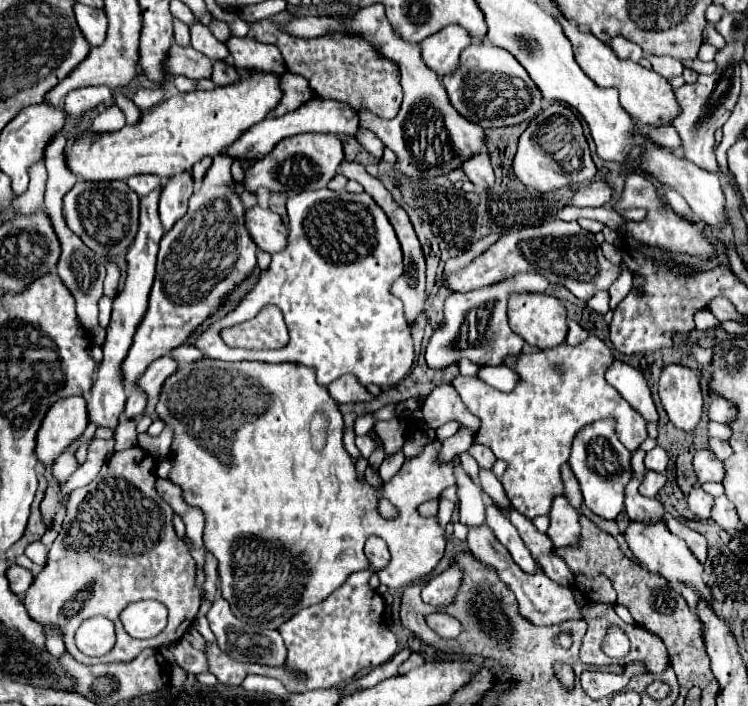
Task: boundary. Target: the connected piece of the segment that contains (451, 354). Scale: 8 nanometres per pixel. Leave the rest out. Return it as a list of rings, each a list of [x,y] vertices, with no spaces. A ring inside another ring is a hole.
[[[518,273],[508,281],[498,281],[486,289],[474,289],[468,293],[452,293],[444,305],[444,319],[434,331],[426,347],[426,363],[432,369],[446,369],[448,365],[458,363],[460,359],[470,359],[476,365],[504,365],[506,357],[518,357],[524,345],[524,339],[518,337],[506,317],[506,303],[512,291],[518,293],[544,293],[550,281],[540,277],[540,273]]]

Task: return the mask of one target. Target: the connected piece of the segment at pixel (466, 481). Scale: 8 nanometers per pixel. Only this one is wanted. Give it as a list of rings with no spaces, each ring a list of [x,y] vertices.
[[[456,457],[456,485],[458,485],[458,507],[460,507],[460,523],[466,527],[476,527],[486,523],[484,515],[484,501],[482,501],[482,489],[478,483],[474,483],[460,467],[460,461]]]

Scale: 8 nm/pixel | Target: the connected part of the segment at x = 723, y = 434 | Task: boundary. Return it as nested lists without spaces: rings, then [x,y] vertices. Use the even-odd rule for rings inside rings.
[[[713,421],[708,424],[707,435],[710,435],[710,437],[718,437],[718,439],[722,439],[722,441],[728,441],[728,439],[732,437],[728,425],[720,425],[720,423]]]

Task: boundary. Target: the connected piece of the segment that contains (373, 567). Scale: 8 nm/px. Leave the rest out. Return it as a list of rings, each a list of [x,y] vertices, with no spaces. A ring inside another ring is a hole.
[[[372,535],[366,541],[364,553],[370,561],[370,567],[358,573],[352,573],[348,581],[336,589],[326,601],[306,607],[300,613],[296,613],[290,621],[282,623],[278,627],[286,649],[288,649],[288,659],[286,667],[264,667],[256,663],[240,663],[230,659],[226,653],[220,651],[216,643],[206,643],[204,655],[208,659],[208,671],[216,675],[216,679],[224,685],[238,687],[246,675],[264,675],[264,677],[274,677],[280,679],[284,685],[292,685],[292,673],[294,669],[302,669],[308,679],[300,685],[328,685],[330,687],[340,687],[356,677],[356,673],[364,667],[378,667],[380,663],[386,663],[394,657],[398,645],[394,633],[388,629],[386,619],[384,619],[384,609],[386,603],[378,591],[374,591],[368,585],[368,579],[388,567],[390,561],[390,551],[384,539]]]

